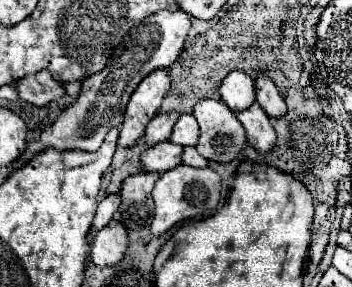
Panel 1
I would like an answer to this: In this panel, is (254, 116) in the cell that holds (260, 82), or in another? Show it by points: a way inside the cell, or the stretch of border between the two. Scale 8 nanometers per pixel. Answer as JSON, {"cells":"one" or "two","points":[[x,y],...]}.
{"cells":"two","points":[[256,102],[265,110],[265,113],[267,113],[267,115],[270,117],[270,120],[272,121]]}

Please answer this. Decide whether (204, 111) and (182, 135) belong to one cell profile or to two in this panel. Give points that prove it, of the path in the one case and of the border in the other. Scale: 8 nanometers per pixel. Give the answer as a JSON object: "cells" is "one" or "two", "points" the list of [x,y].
{"cells":"two","points":[[192,114],[193,117],[195,117],[195,119],[197,120],[197,123],[199,124],[199,140],[196,146]]}

